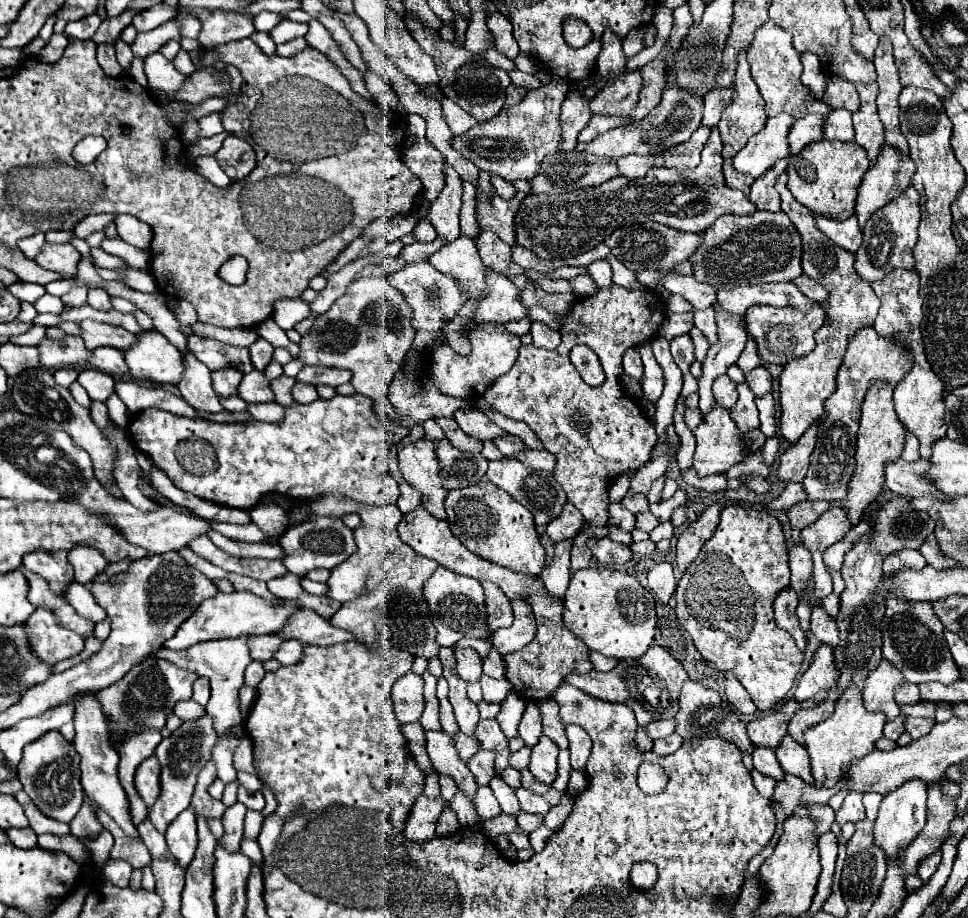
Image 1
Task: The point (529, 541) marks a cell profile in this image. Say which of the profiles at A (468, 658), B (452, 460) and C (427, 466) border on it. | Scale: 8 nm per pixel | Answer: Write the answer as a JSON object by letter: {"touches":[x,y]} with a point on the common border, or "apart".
{"A":"apart","B":{"touches":[466,486]},"C":{"touches":[444,506]}}

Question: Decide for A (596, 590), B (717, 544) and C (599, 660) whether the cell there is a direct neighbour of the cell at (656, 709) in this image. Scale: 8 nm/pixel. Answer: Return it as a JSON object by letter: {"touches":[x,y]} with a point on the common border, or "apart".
{"A":{"touches":[638,656]},"B":{"touches":[674,657]},"C":{"touches":[608,670]}}

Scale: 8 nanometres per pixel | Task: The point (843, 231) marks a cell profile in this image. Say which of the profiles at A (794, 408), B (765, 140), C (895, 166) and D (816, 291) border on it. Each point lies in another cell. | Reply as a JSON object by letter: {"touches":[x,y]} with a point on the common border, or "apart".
{"A":{"touches":[830,238]},"B":"apart","C":{"touches":[858,222]},"D":"apart"}

